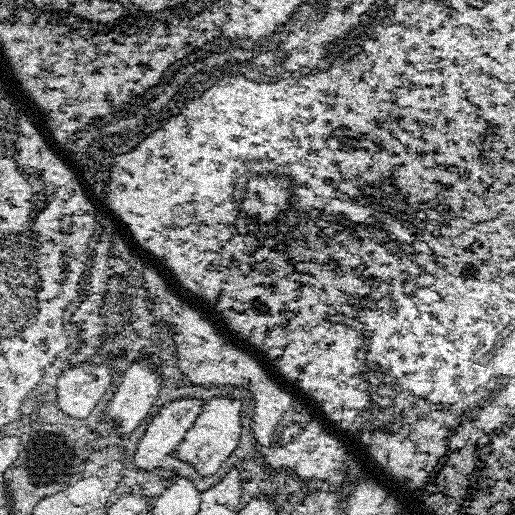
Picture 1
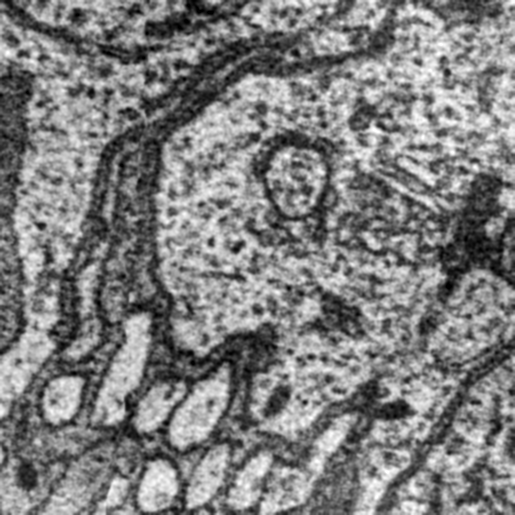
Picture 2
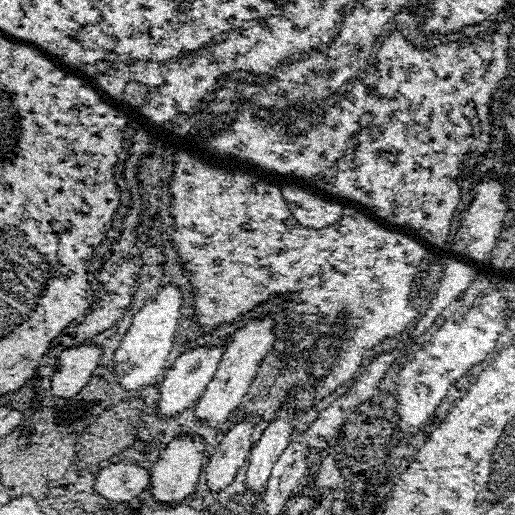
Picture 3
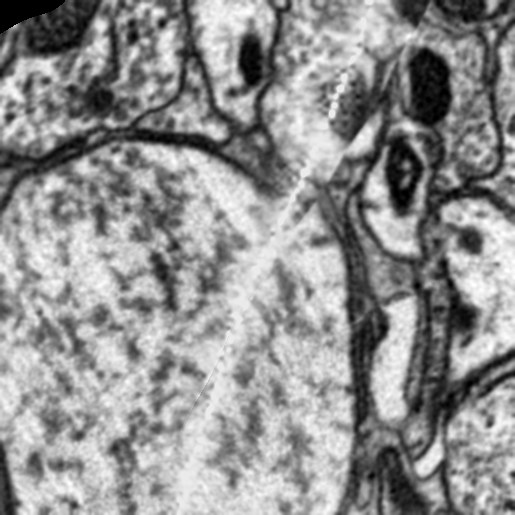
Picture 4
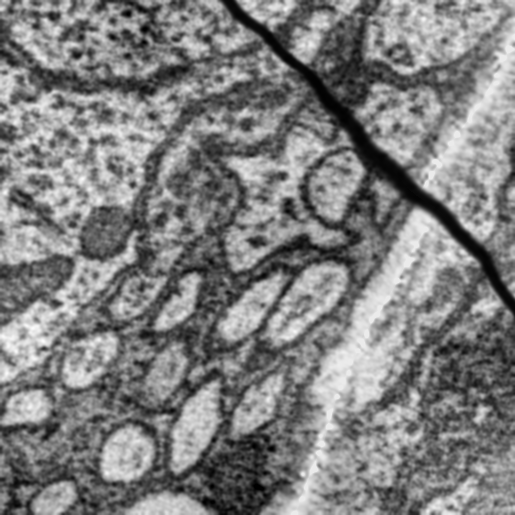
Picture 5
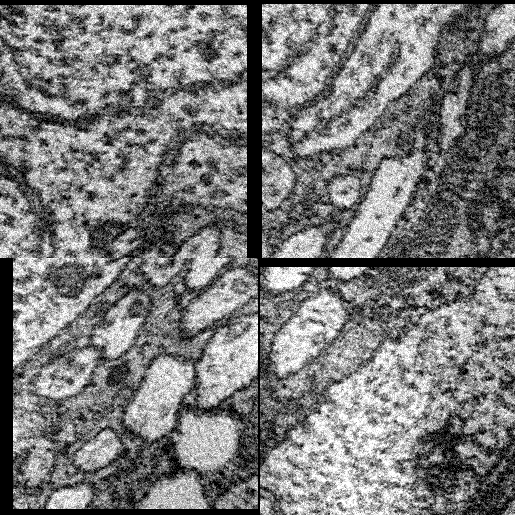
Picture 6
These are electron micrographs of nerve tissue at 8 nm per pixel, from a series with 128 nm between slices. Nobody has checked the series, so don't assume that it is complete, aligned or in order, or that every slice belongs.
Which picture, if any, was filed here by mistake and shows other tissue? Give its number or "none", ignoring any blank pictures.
4

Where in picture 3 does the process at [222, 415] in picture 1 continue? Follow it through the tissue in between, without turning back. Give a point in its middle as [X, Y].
[249, 348]

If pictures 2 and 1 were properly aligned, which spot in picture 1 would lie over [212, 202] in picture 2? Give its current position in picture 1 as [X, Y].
[182, 222]

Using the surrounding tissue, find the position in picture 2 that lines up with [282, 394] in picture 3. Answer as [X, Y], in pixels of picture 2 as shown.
[280, 399]

